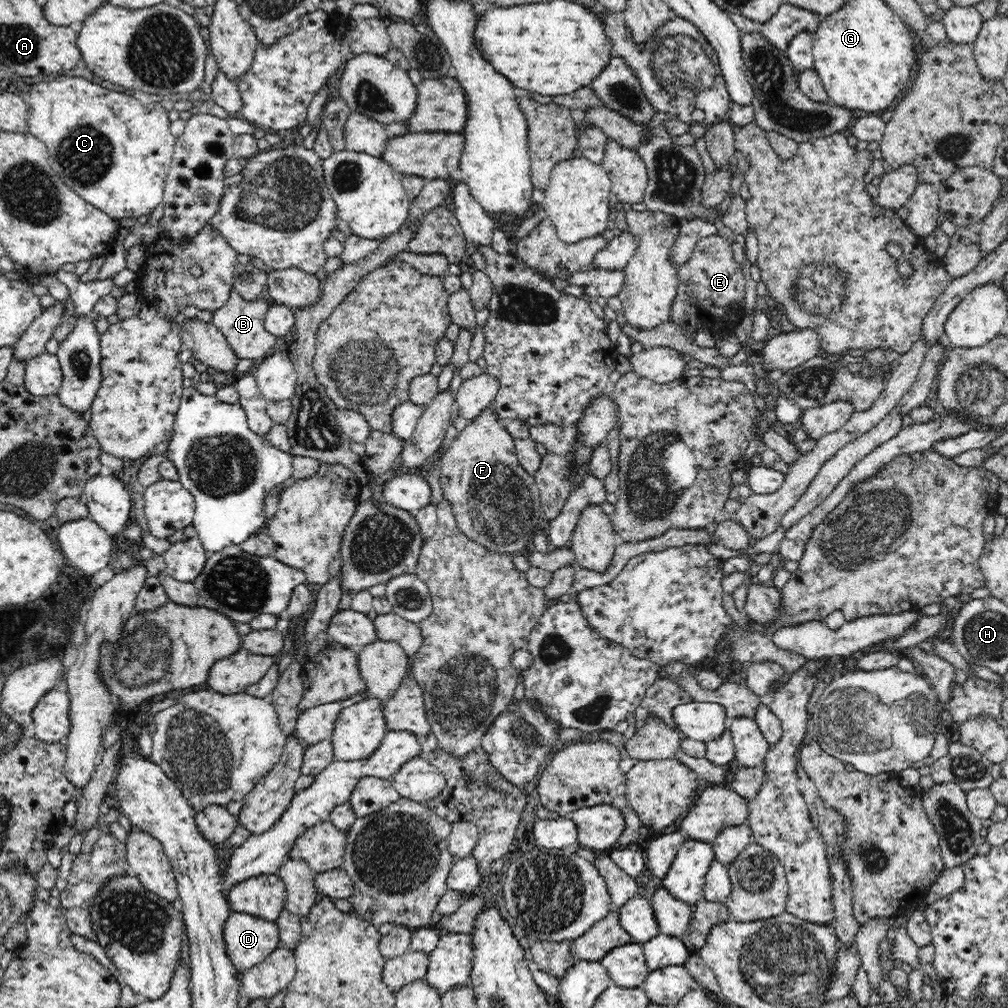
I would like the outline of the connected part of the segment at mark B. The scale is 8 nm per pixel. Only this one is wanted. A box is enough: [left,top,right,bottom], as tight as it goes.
[212,290,276,364]

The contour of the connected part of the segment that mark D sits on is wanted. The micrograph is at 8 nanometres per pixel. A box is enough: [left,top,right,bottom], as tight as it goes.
[224,912,281,973]

